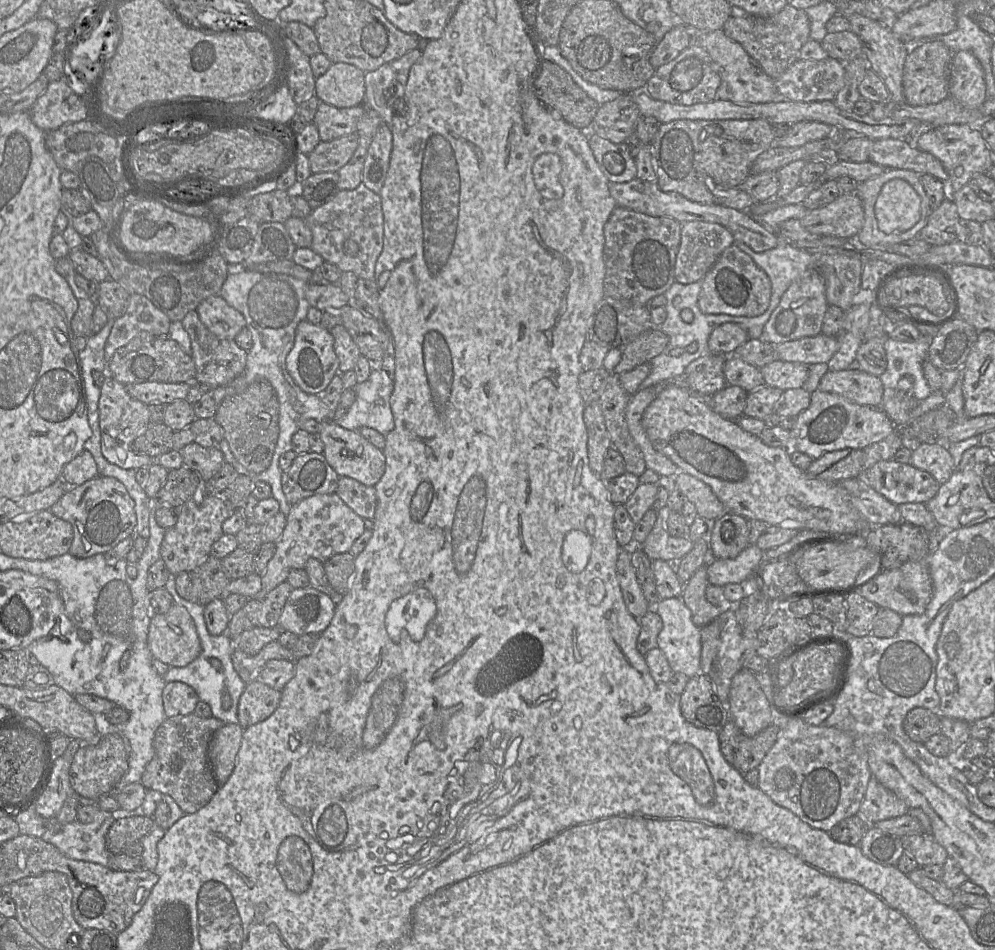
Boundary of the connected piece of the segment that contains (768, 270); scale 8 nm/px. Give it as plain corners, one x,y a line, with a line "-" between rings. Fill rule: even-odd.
780,238
777,247
760,253
741,241
736,241
734,245
747,254
769,277
772,291
767,310
773,311
790,285
800,279
808,269
816,268
819,259
817,253
797,248
785,238

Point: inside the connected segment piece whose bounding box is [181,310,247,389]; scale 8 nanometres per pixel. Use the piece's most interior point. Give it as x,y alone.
218,361

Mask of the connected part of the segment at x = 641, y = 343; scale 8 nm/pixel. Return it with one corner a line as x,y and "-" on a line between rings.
659,328
642,333
622,349
621,361
613,372
620,375
641,364
649,363
654,357
663,353
668,342
669,337

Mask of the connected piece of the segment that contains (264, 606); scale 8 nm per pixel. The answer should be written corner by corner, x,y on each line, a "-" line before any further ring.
284,581
262,599
249,598
239,611
230,616
227,635
231,641
256,627
278,628
283,608
293,589

